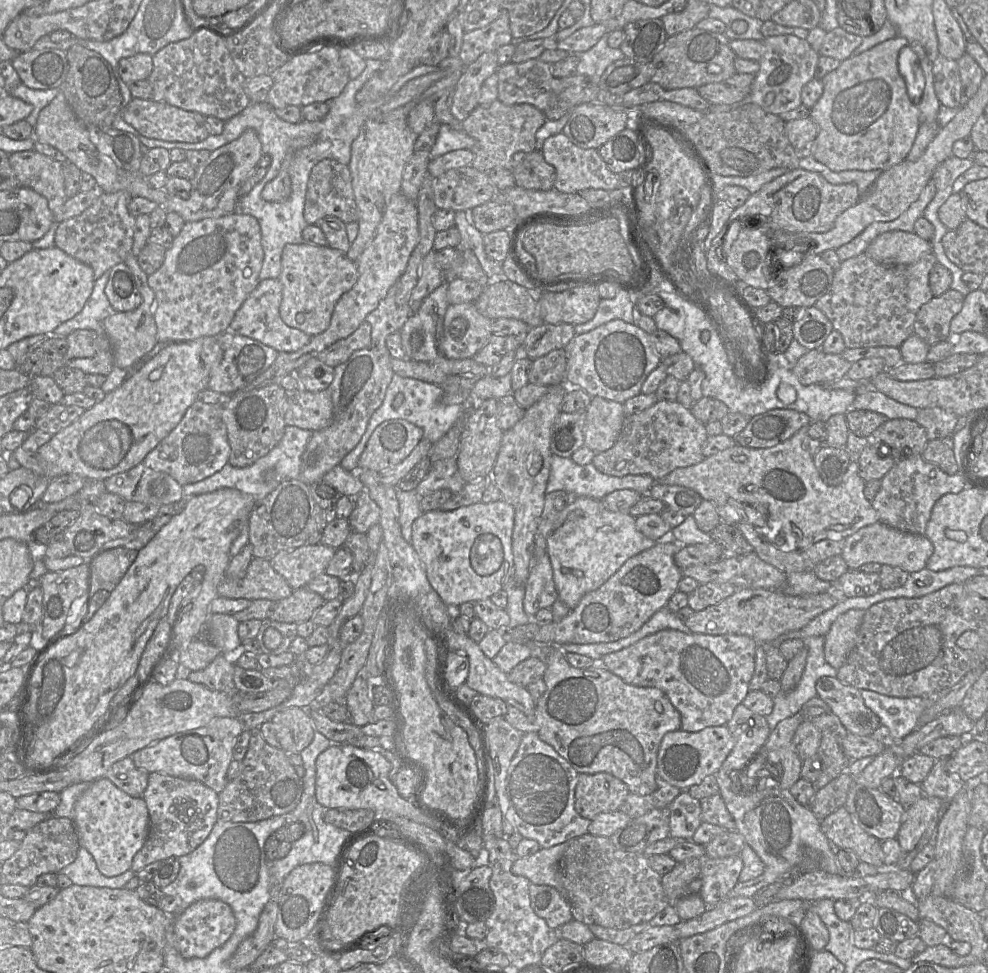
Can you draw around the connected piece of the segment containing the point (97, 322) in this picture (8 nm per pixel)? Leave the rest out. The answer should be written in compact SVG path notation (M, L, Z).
M106 271L98 280L95 280L93 291L80 313L52 332L44 334L50 338L66 338L76 330L93 330L98 334L106 334L104 321L116 312L105 294L109 274L110 271Z

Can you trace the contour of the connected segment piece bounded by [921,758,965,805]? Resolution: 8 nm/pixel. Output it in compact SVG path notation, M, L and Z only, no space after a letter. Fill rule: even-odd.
M948 758L936 760L932 770L921 784L924 795L938 797L946 805L965 785L957 775L947 770L947 760Z

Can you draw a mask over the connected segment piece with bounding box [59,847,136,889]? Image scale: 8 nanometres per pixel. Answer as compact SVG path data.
M80 847L76 859L59 873L68 876L73 884L81 886L124 888L126 883L136 876L131 869L114 876L104 876L97 868L93 856L84 847Z

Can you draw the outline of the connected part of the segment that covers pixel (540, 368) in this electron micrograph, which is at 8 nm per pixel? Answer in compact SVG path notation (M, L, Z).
M556 349L533 361L529 372L529 382L542 386L553 386L566 383L567 352Z

